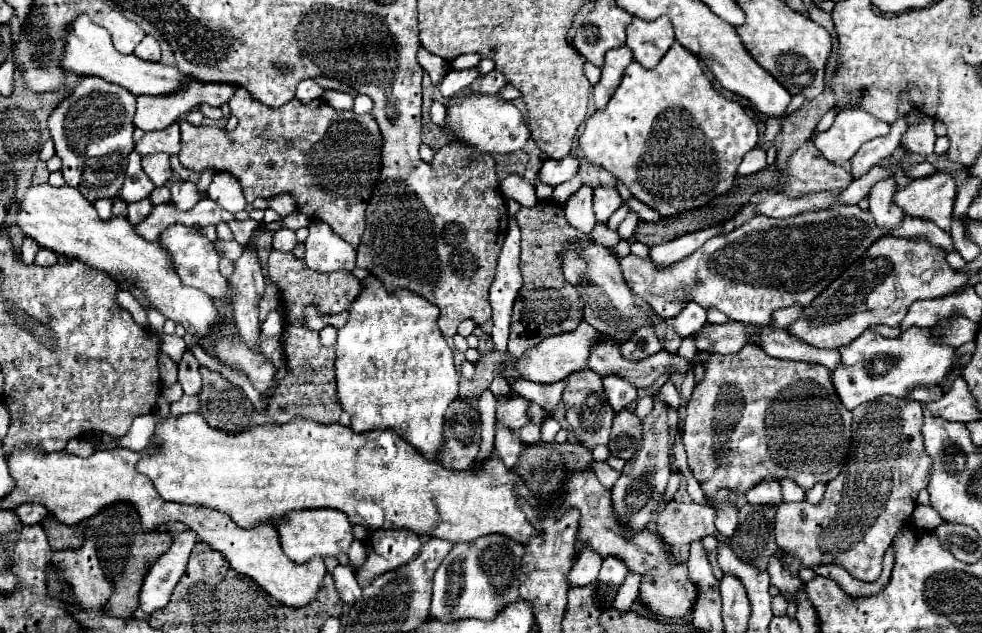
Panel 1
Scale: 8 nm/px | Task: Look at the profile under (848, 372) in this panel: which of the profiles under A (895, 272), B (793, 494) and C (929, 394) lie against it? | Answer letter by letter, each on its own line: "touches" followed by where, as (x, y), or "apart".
A: touches (854, 338)
B: apart
C: touches (920, 385)

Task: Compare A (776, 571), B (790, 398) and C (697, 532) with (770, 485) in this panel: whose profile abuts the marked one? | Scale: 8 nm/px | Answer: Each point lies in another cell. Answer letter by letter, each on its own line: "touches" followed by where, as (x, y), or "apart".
A: apart
B: touches (759, 481)
C: apart

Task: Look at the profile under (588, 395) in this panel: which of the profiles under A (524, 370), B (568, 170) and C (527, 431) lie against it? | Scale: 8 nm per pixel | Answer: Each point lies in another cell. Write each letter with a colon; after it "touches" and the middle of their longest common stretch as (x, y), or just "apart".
A: touches (576, 370)
B: apart
C: apart

